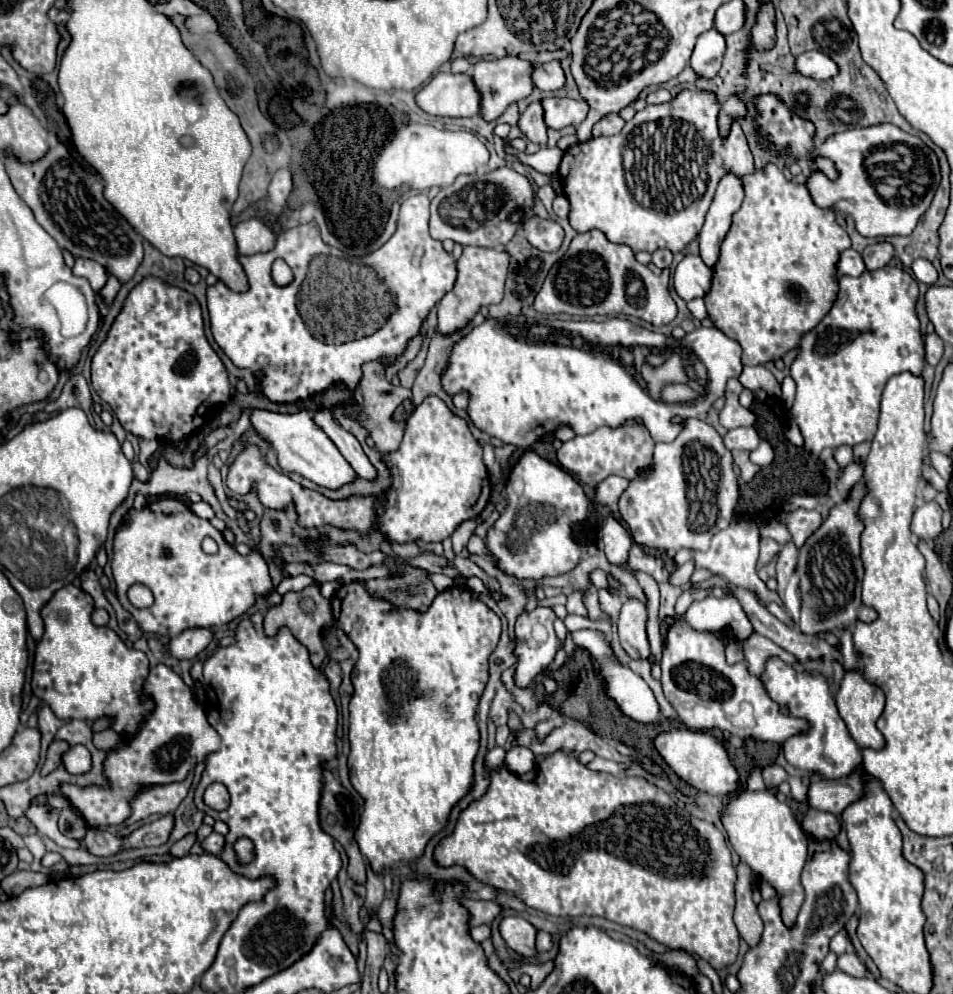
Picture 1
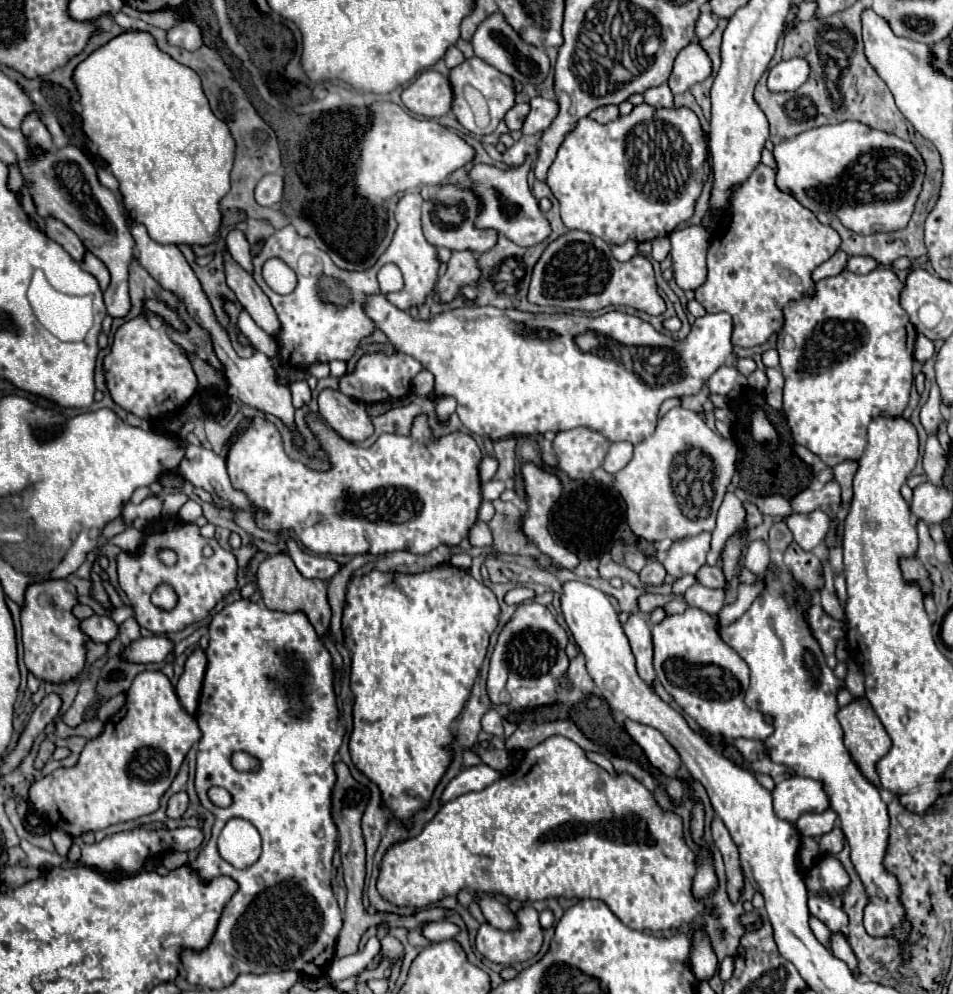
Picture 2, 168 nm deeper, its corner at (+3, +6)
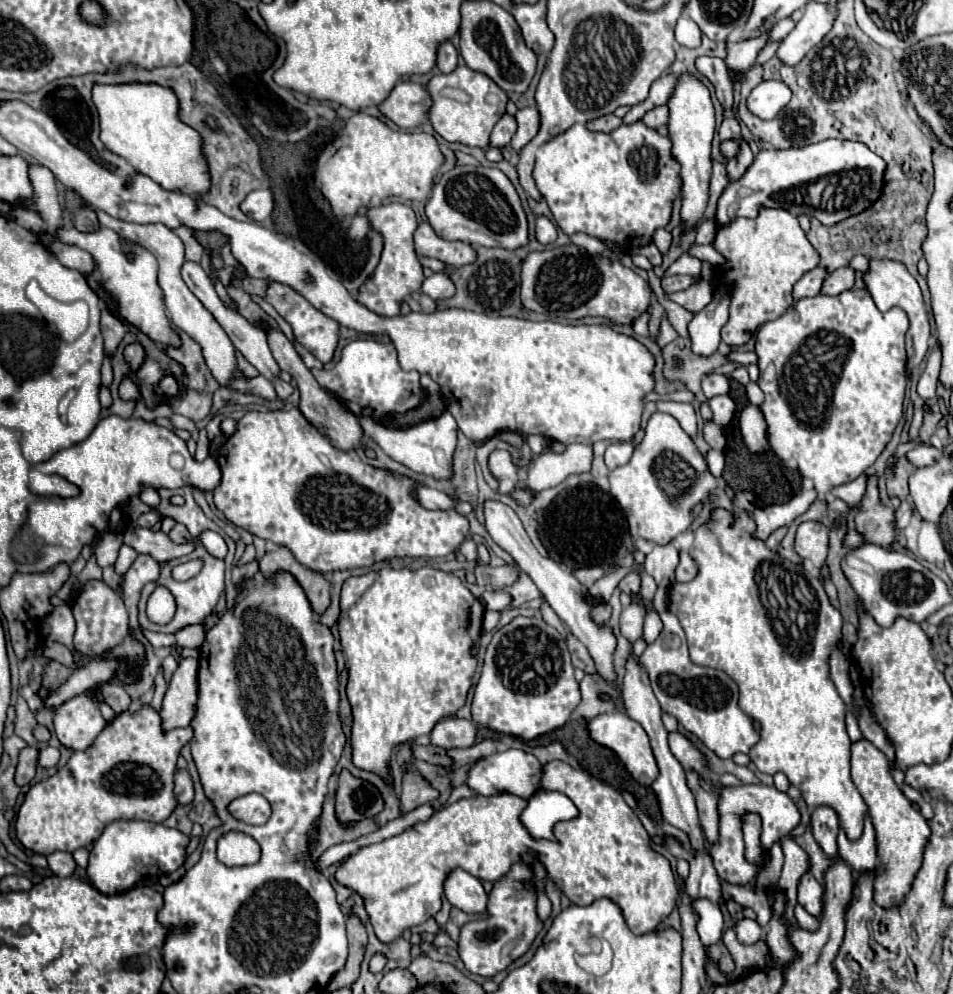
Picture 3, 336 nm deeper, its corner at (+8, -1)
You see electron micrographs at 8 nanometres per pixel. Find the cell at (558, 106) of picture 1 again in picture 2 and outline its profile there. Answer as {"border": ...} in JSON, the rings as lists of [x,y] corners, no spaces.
{"border":[[[534,97],[530,101],[530,113],[524,119],[522,125],[522,133],[524,135],[536,135],[548,129],[548,125],[552,123],[552,119],[558,113],[558,103],[552,99],[544,99],[544,97]]]}

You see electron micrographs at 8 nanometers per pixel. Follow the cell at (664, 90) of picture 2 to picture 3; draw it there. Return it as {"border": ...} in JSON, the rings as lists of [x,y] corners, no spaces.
{"border":[[[655,106],[649,112],[645,112],[645,116],[641,118],[649,128],[659,128],[665,126],[669,122],[669,108],[667,106]]]}

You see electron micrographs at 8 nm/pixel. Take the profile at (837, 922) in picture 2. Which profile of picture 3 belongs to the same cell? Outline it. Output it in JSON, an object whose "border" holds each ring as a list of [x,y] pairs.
{"border":[[[811,872],[805,874],[805,876],[801,878],[797,902],[799,902],[811,916],[821,918],[823,906],[825,906],[825,900],[823,900],[823,888],[821,888],[821,884],[813,878]]]}

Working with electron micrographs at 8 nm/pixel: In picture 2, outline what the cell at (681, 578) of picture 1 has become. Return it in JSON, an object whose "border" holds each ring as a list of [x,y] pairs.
{"border":[[[650,561],[644,565],[644,569],[638,575],[640,575],[640,581],[646,585],[660,585],[666,577],[666,571],[658,561]]]}

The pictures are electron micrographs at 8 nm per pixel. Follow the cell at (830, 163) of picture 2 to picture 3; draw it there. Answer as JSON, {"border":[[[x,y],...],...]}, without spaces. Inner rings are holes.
{"border":[[[829,138],[803,148],[785,150],[761,150],[747,172],[733,184],[727,184],[717,204],[719,224],[735,220],[735,216],[757,216],[761,206],[785,208],[795,216],[807,214],[817,218],[825,226],[833,226],[845,218],[865,212],[883,194],[885,186],[885,160],[871,152],[863,142]],[[827,180],[827,188],[821,194],[821,204],[815,208],[809,204],[809,182]]]}

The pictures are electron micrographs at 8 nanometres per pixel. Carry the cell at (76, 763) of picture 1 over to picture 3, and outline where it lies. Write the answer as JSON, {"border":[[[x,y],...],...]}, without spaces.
{"border":[[[47,746],[47,748],[43,748],[43,750],[39,752],[39,766],[51,768],[51,766],[55,766],[57,762],[59,762],[59,750],[57,750],[57,748]]]}

